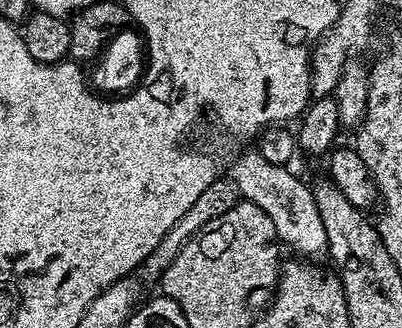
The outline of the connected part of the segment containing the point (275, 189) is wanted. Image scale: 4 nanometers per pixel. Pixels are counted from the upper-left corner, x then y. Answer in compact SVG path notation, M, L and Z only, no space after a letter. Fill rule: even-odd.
M251 151L241 154L232 163L229 176L239 189L242 200L253 202L269 215L269 219L273 219L276 238L295 252L292 254L303 259L319 259L315 257L327 253L327 236L321 224L321 214L317 212L315 194L310 184L307 186L291 171L288 166L269 163L258 151Z

